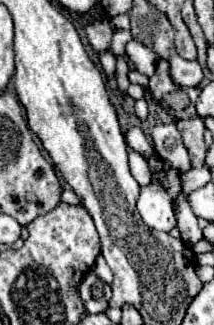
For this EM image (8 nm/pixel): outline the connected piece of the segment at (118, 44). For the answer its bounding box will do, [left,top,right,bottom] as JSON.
[112,31,132,61]

